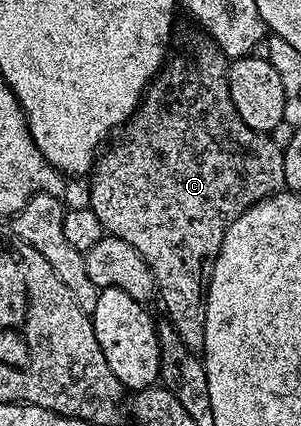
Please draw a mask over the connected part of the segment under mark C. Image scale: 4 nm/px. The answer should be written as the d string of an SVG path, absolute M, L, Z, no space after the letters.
M215 44L207 45L194 47L192 54L186 55L185 58L174 59L175 57L173 57L161 69L160 73L152 79L152 84L145 90L136 113L128 119L126 125L123 127L122 133L124 133L124 139L121 142L113 141L97 157L90 171L92 187L88 190L87 202L87 205L94 212L94 216L98 216L98 220L104 225L105 231L111 237L126 240L126 244L134 247L142 256L145 264L152 269L156 277L156 289L159 301L164 301L164 306L168 309L167 321L178 332L182 344L186 344L186 348L193 352L203 351L204 348L208 289L210 288L212 273L214 272L214 264L220 255L222 240L226 236L230 224L234 224L234 220L238 220L238 216L242 216L242 212L246 212L254 204L258 204L264 198L271 198L273 194L281 193L285 189L284 151L278 148L278 144L274 144L272 137L265 133L265 131L250 128L242 120L242 116L238 116L238 108L234 108L234 100L230 100L230 88L228 87L229 59L225 58L224 53Z

